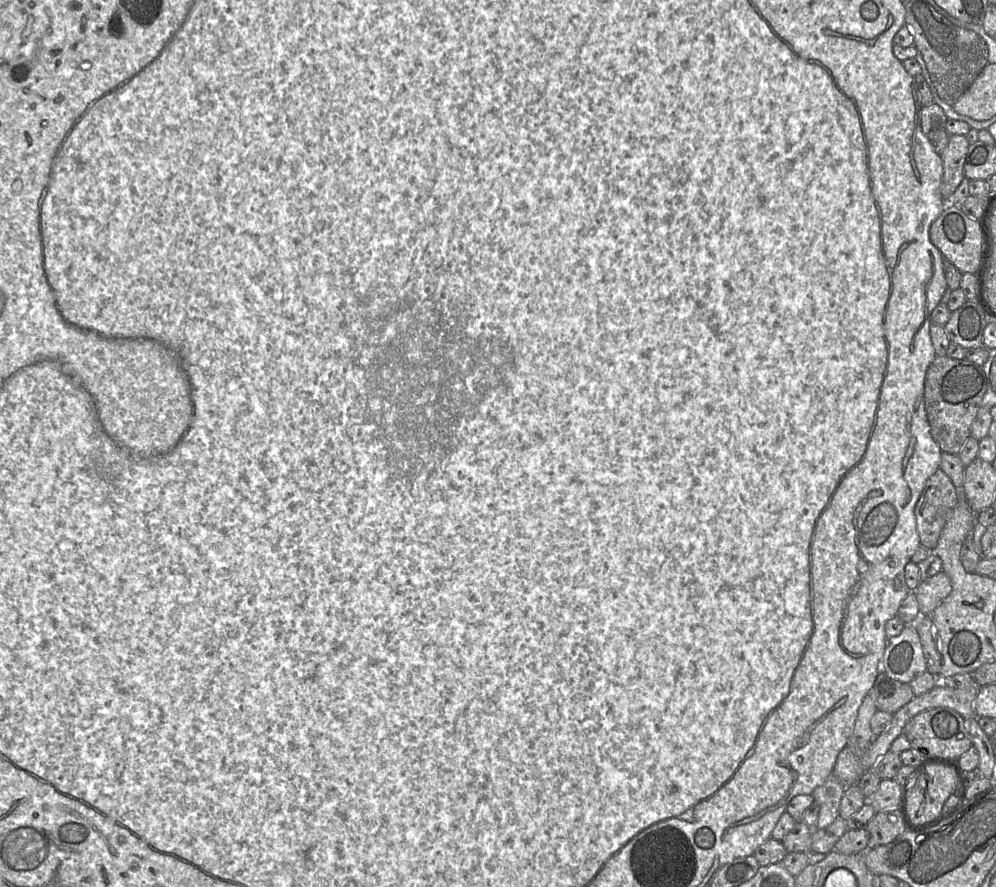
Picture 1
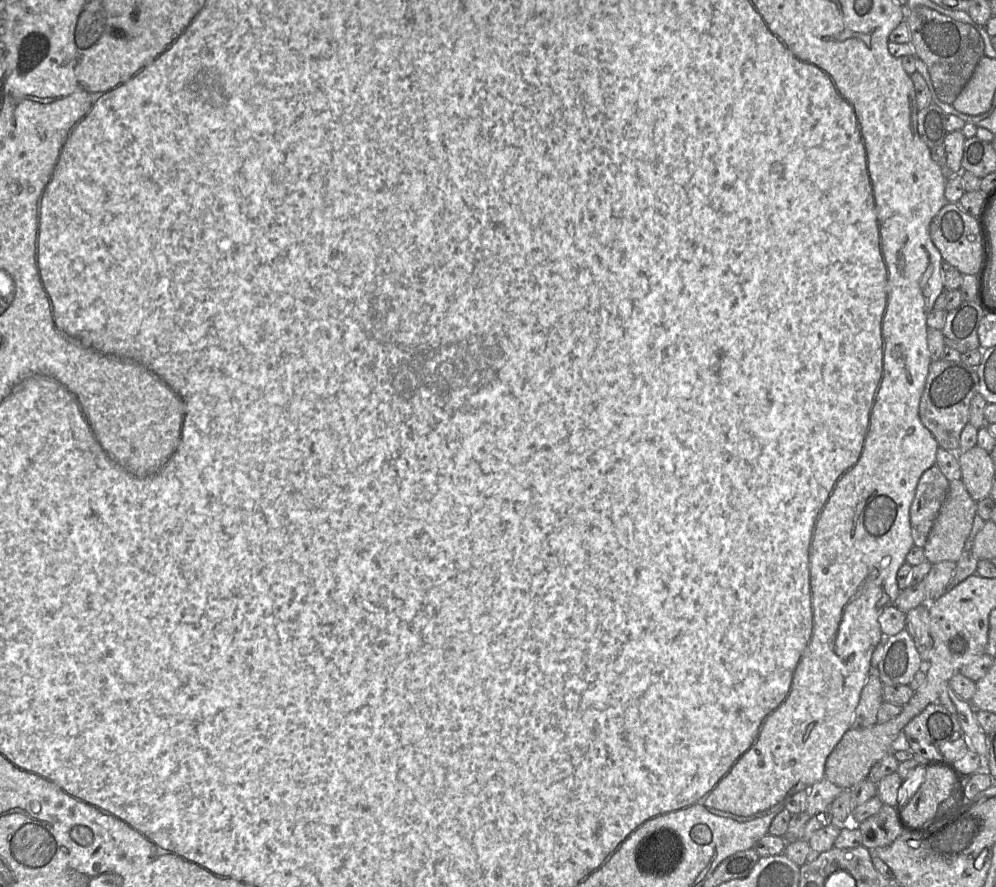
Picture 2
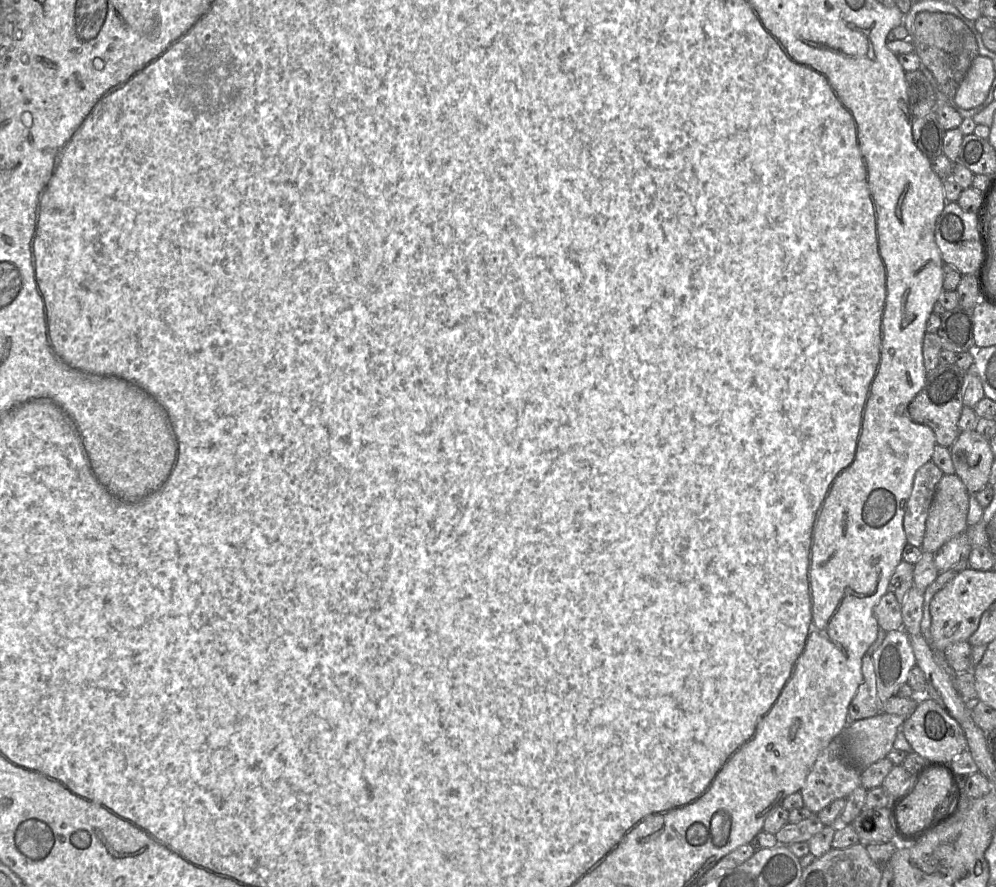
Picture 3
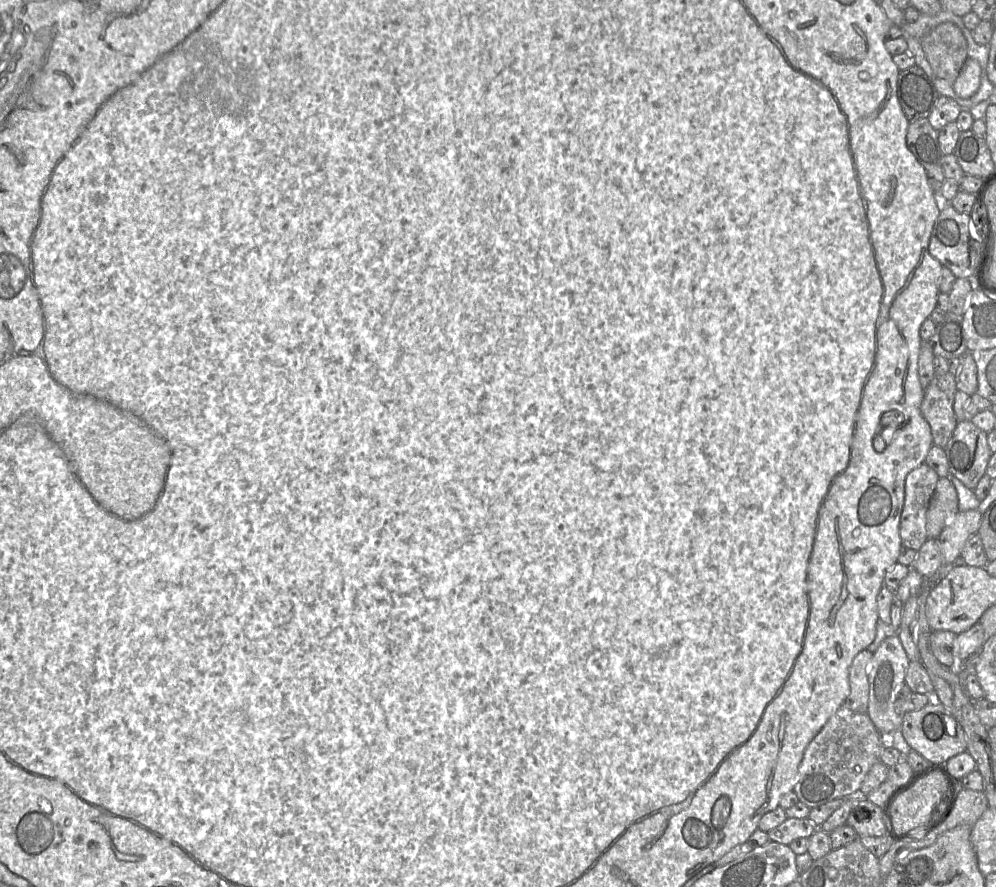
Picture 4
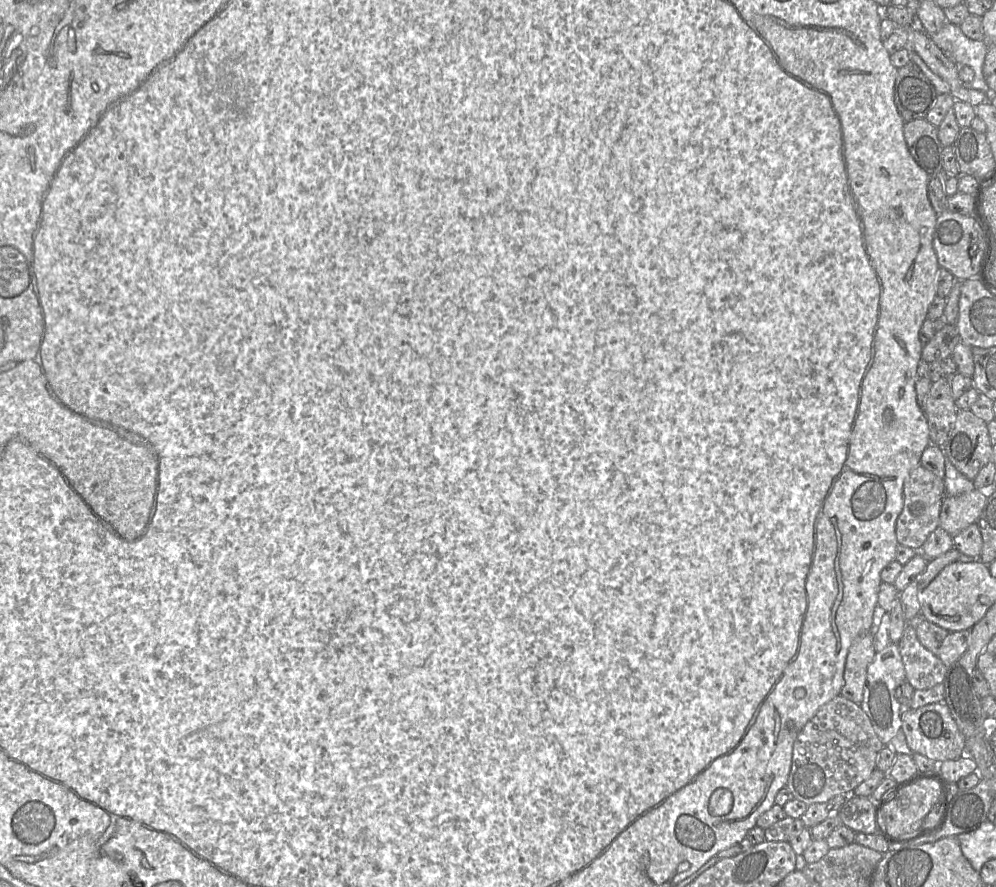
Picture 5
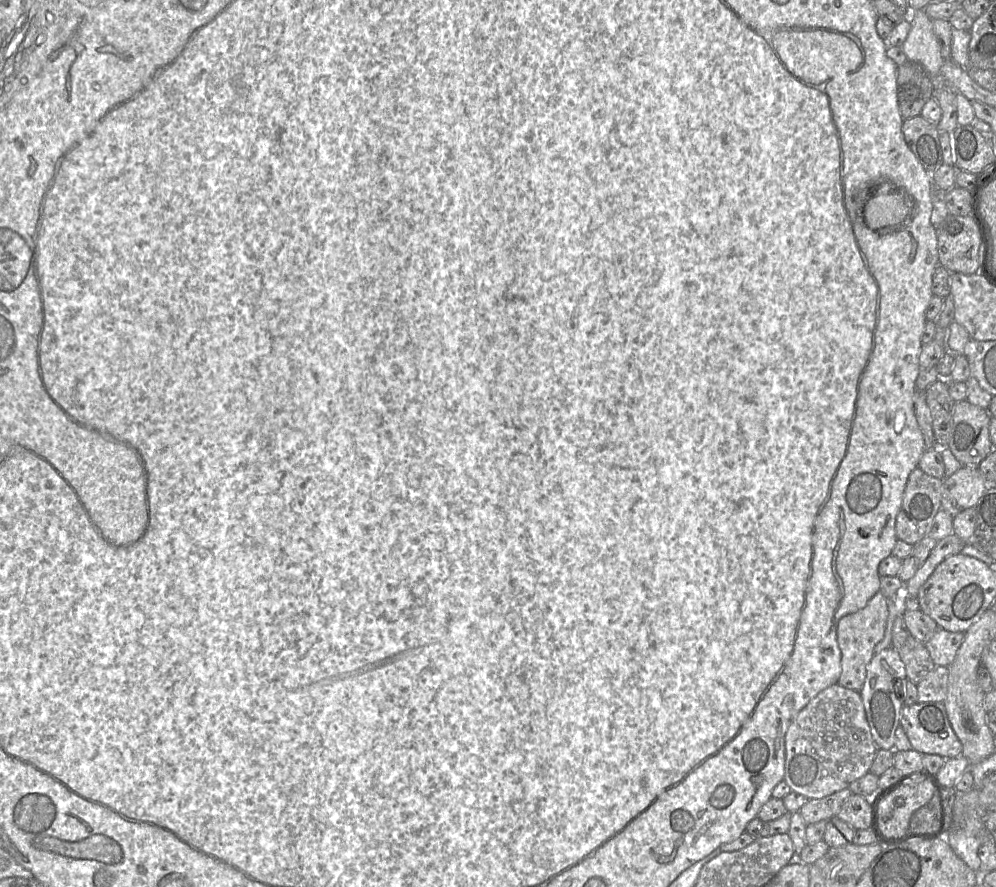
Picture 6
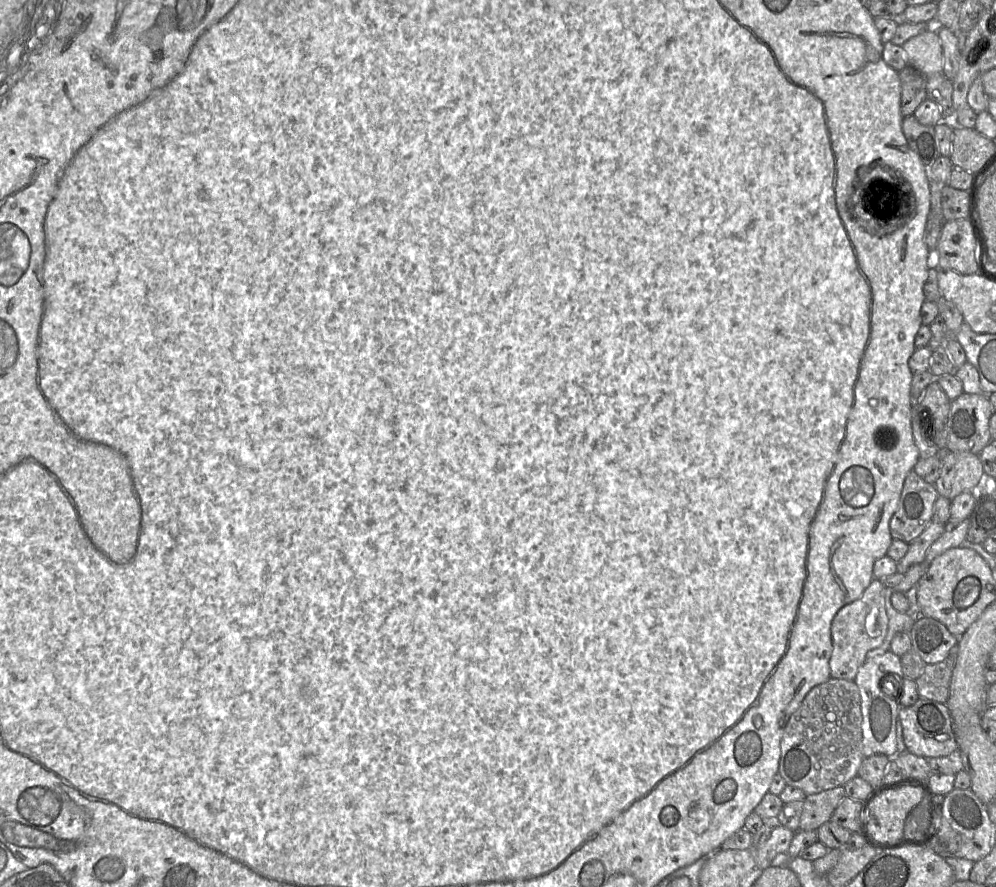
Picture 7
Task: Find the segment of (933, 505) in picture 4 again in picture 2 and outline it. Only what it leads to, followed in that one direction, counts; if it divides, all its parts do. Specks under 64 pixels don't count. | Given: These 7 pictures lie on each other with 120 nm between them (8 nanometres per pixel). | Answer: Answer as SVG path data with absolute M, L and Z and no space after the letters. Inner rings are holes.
M962 480L949 481L947 495L923 547L926 560L932 564L942 561L957 563L965 549L966 540L971 532L974 517L977 514L976 511L977 502L971 498Z

